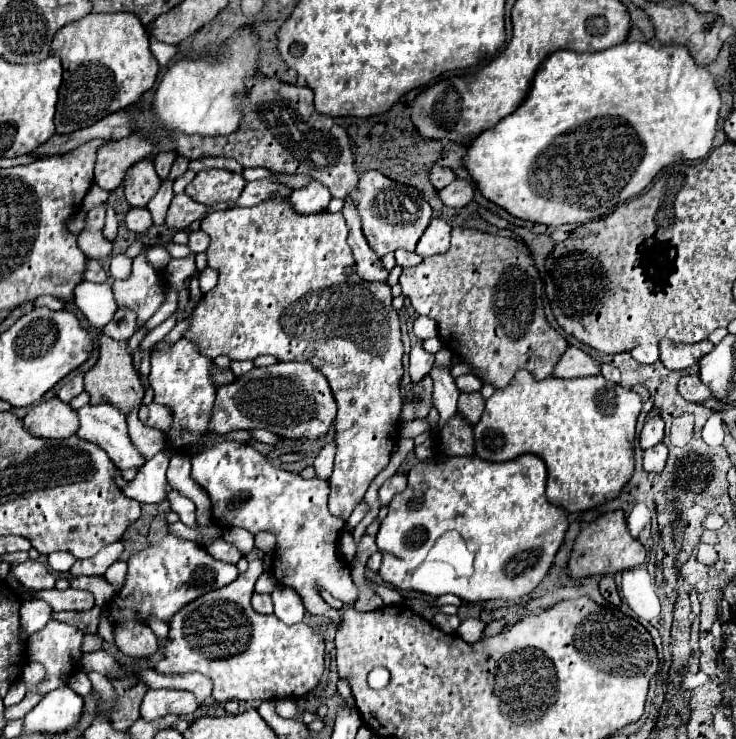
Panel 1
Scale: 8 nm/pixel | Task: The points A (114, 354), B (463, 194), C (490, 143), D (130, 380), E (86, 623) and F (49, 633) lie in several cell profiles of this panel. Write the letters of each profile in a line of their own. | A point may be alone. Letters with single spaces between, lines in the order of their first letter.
A D
B
C
E
F

